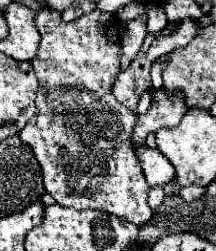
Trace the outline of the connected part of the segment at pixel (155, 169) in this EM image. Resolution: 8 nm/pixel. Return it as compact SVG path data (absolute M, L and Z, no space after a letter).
M145 145L141 149L137 149L137 157L143 165L143 173L147 177L147 183L153 185L165 185L167 181L171 181L175 177L173 173L173 165L161 155L161 151L155 149L147 149Z

